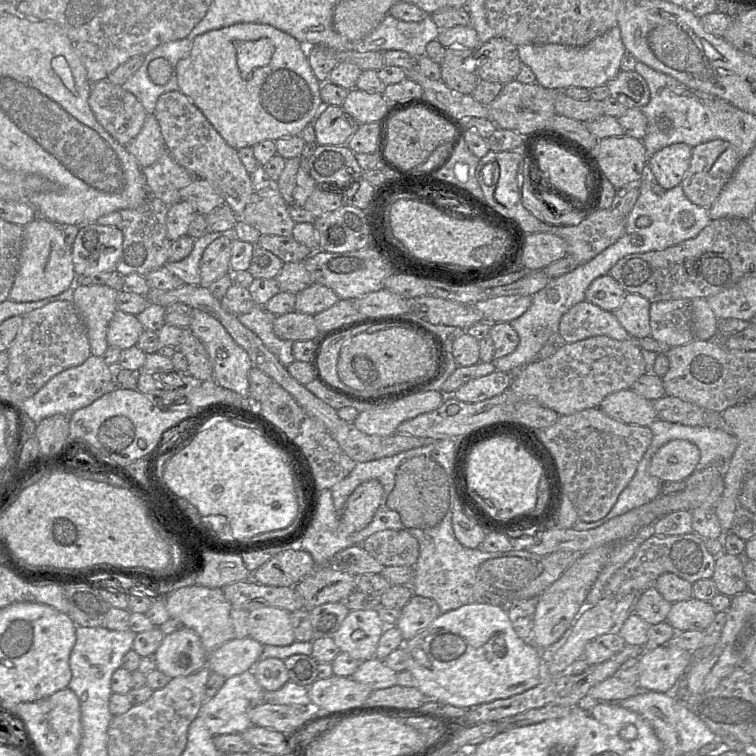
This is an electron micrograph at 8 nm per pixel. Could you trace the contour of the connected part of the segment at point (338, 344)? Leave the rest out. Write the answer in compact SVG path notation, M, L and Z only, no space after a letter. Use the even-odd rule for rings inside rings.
M359 329L337 334L325 341L319 351L317 366L319 373L330 383L348 389L339 378L337 372L337 361L341 347L353 336L359 334Z

